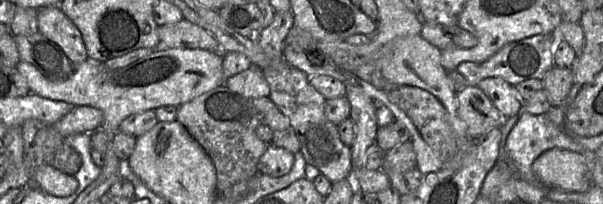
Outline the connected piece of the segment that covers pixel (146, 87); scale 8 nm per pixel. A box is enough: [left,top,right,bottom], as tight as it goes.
[16,44,225,140]

